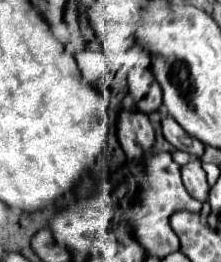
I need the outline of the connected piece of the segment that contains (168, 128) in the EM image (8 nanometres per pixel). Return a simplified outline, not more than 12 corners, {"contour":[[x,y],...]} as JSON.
{"contour":[[172,117],[162,119],[164,137],[180,151],[204,155],[204,143]]}

